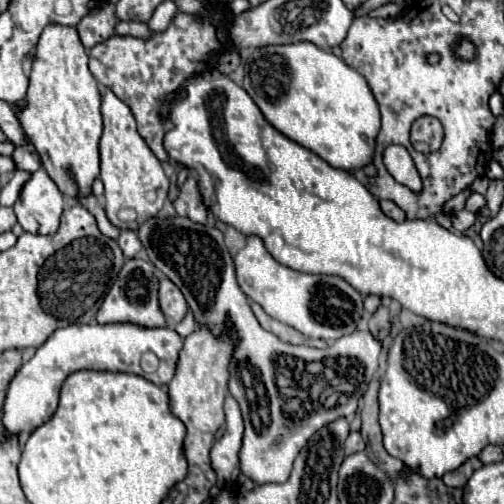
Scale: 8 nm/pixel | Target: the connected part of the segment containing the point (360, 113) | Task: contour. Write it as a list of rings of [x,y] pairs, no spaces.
[[[311,42],[255,48],[245,64],[243,88],[259,106],[269,124],[273,124],[281,134],[285,134],[293,142],[321,156],[329,166],[355,172],[371,164],[375,154],[375,138],[381,126],[377,102],[365,78],[357,70],[347,66],[341,58],[337,58],[333,52],[321,50]]]

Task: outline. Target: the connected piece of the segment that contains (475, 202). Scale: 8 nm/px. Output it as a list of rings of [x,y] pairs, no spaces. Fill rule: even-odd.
[[[472,193],[465,204],[465,209],[477,213],[483,206],[486,205],[485,197],[479,193]]]

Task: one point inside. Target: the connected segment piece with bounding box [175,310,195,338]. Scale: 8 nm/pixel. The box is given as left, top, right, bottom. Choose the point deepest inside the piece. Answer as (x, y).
(185, 326)

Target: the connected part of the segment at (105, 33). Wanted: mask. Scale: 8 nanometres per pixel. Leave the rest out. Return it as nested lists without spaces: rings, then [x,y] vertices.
[[[107,4],[101,8],[93,8],[75,28],[81,36],[81,42],[85,48],[93,48],[111,36],[115,36],[115,4]]]

